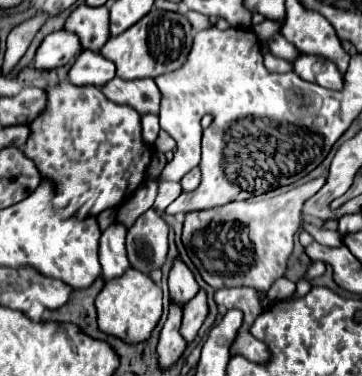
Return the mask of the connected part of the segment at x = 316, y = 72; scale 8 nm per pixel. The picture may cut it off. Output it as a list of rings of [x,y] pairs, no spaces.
[[[301,53],[293,63],[293,73],[297,73],[301,79],[317,83],[325,89],[339,91],[343,87],[343,75],[335,67],[333,61],[321,55],[307,55]]]

